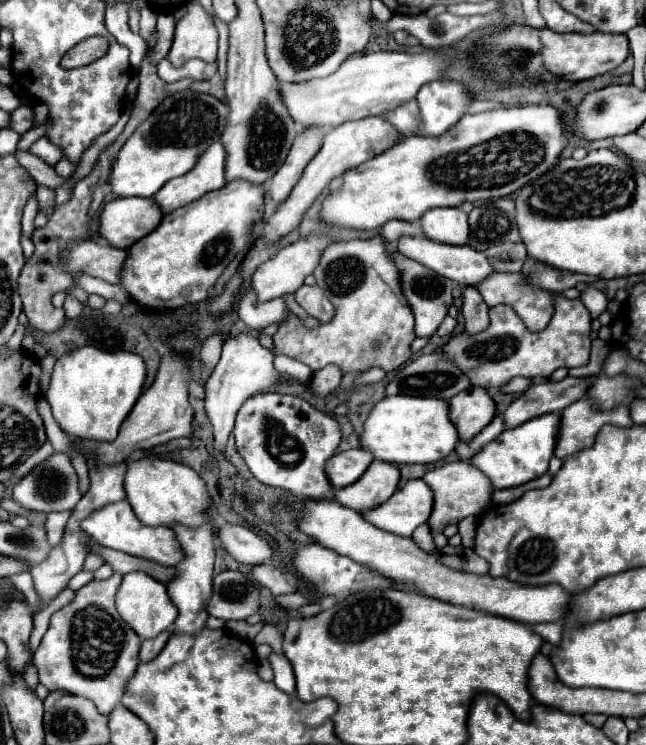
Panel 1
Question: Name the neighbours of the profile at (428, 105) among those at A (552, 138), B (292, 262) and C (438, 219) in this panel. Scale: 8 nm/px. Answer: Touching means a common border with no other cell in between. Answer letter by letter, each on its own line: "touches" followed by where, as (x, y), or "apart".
A: touches (443, 132)
B: apart
C: apart

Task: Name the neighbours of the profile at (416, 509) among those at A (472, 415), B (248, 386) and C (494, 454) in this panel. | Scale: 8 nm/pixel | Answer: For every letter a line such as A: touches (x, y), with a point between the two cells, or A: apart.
A: apart
B: apart
C: apart

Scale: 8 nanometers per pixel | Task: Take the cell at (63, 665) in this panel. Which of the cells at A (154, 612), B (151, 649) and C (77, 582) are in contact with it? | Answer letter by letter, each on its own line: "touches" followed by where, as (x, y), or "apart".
A: touches (120, 615)
B: touches (139, 651)
C: touches (85, 584)

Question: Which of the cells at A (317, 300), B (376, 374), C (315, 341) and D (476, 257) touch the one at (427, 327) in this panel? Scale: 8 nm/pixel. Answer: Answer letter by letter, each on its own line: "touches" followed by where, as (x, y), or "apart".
A: apart
B: apart
C: touches (402, 290)
D: touches (426, 266)

